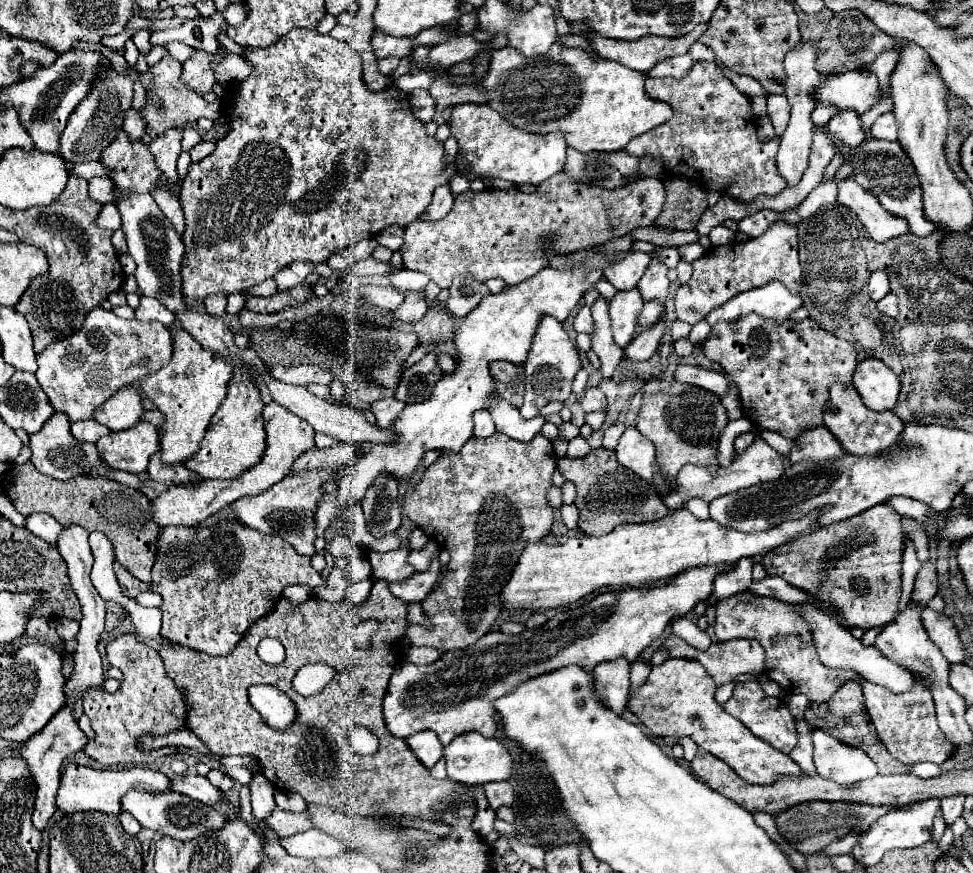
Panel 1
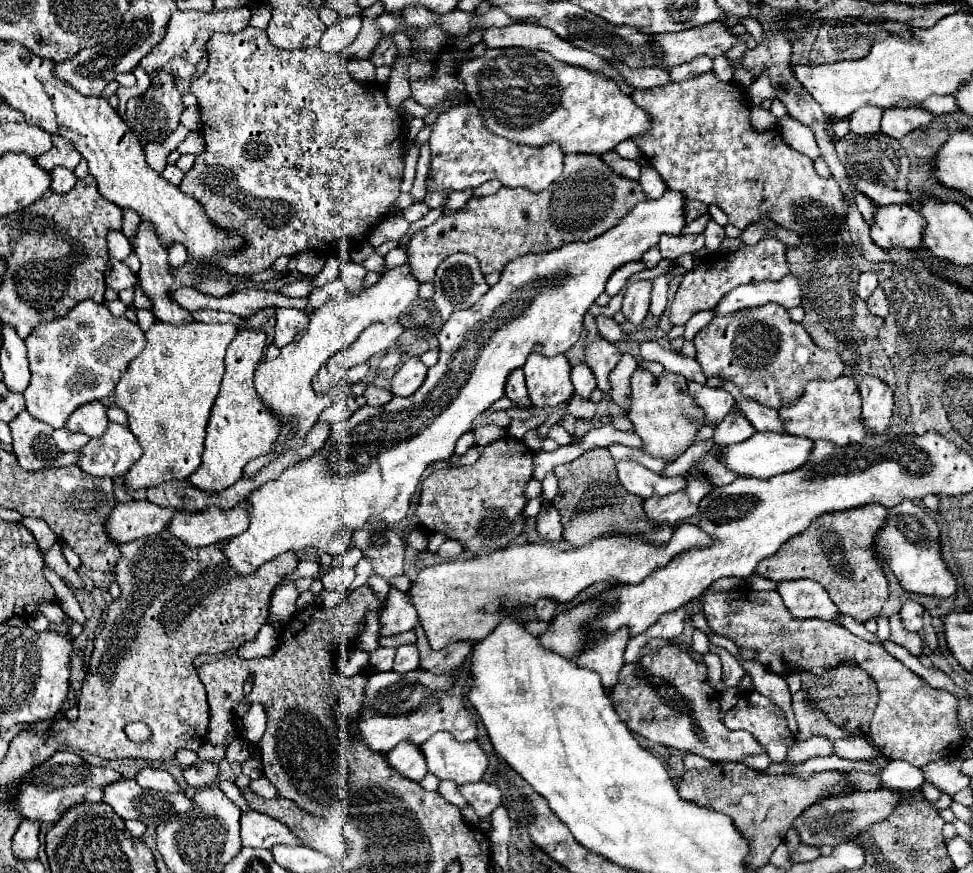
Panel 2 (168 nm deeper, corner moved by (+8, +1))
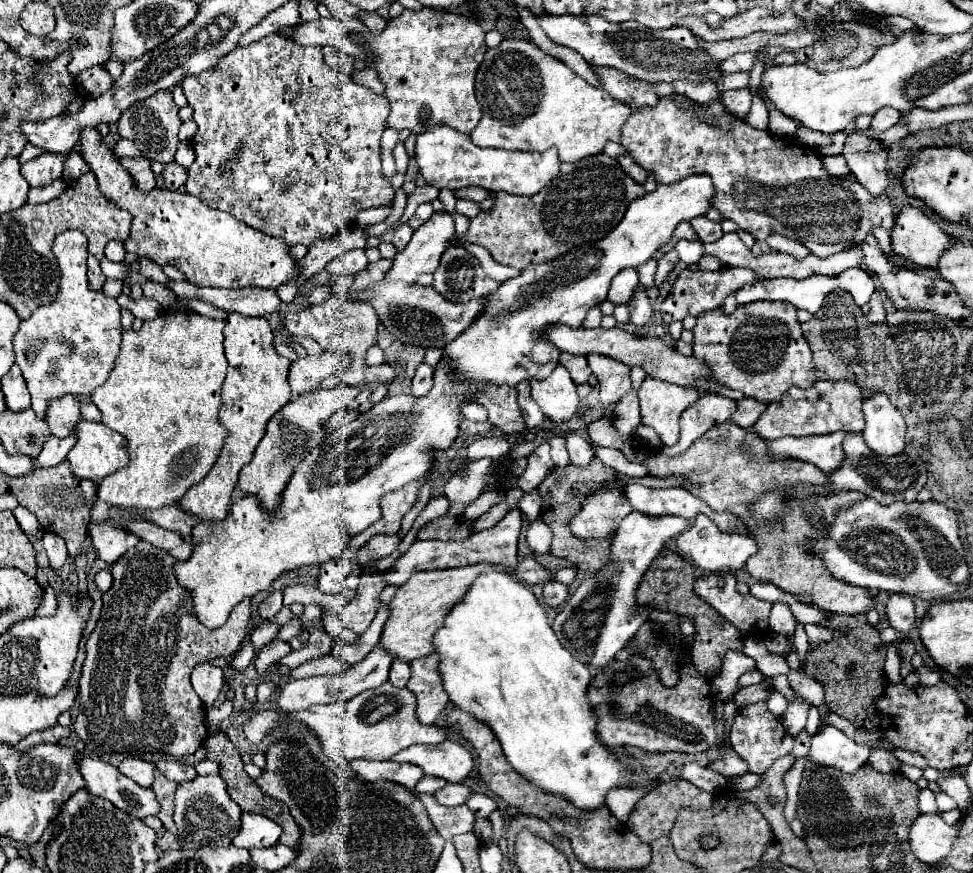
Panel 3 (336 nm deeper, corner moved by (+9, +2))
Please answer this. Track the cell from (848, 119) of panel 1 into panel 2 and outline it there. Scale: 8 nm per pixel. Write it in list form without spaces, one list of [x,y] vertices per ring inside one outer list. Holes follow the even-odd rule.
[[[863,106],[859,108],[851,118],[851,132],[855,134],[877,134],[881,128],[881,118],[883,118],[883,108],[875,108],[875,106]]]

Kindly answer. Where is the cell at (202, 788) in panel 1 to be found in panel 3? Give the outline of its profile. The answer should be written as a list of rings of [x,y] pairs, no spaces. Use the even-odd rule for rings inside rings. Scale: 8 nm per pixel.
[[[128,757],[124,759],[118,769],[130,777],[132,781],[136,781],[140,787],[152,787],[154,777],[156,777],[156,765],[152,761],[142,761],[136,757]]]

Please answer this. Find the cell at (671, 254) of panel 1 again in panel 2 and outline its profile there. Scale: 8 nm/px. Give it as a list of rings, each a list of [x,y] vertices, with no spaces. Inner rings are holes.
[[[635,262],[635,264],[623,264],[623,268],[619,268],[619,270],[615,270],[615,272],[611,274],[611,278],[609,278],[609,282],[607,282],[605,292],[607,292],[609,296],[619,294],[619,292],[625,288],[627,280],[629,280],[633,274],[641,272],[641,270],[645,270],[645,264],[643,264],[643,262]]]

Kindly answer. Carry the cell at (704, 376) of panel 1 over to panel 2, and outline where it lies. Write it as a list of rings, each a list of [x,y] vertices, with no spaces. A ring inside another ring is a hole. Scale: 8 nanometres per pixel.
[[[689,382],[689,394],[693,398],[693,402],[703,408],[705,412],[705,424],[721,424],[723,418],[733,410],[735,400],[731,394],[727,394],[725,390],[719,388],[709,388],[709,386],[701,386],[697,382]]]

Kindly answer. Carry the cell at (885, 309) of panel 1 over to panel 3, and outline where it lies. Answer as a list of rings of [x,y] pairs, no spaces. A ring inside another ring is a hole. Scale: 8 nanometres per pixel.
[[[874,291],[870,301],[866,305],[862,305],[862,313],[866,315],[866,319],[870,323],[884,323],[886,321],[886,309],[882,305],[882,299],[880,299],[878,291]]]

